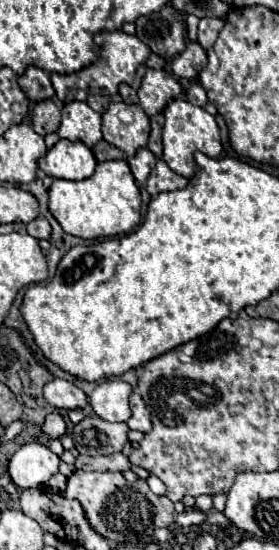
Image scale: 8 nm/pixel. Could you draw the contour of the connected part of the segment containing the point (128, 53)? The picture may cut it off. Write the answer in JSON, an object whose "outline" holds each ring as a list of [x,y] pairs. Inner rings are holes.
{"outline":[[[103,31],[103,33],[97,33],[95,35],[95,43],[101,43],[101,57],[97,63],[77,71],[77,73],[71,73],[71,75],[59,75],[59,73],[51,73],[51,83],[53,83],[53,89],[57,93],[57,99],[67,105],[71,101],[87,101],[87,97],[93,93],[93,91],[101,91],[103,89],[103,95],[115,95],[117,93],[117,87],[119,83],[129,83],[133,81],[135,77],[135,69],[147,61],[151,49],[139,41],[135,35],[127,35],[123,31]]]}

